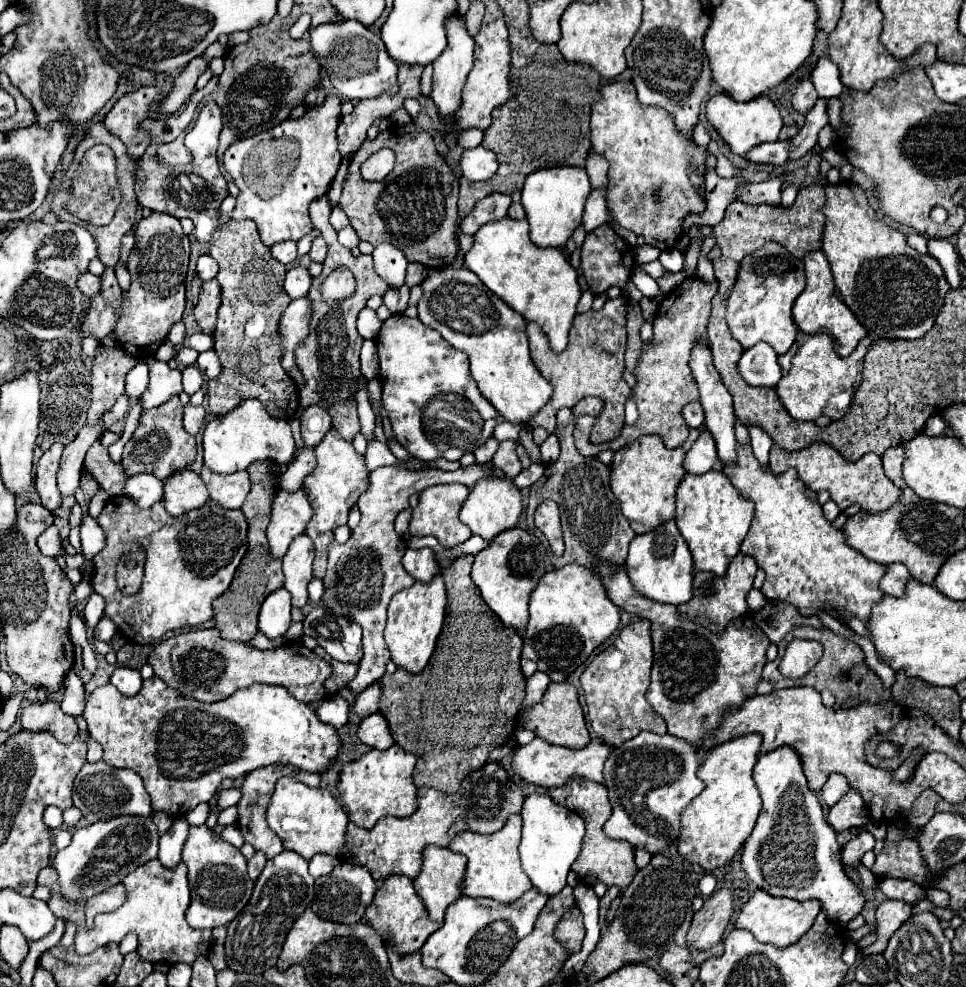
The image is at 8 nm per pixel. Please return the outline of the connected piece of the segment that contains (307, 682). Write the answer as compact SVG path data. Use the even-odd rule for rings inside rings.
M217 628L195 630L159 642L149 654L149 664L169 688L181 692L185 698L201 702L225 700L233 692L259 682L285 686L297 700L317 704L325 698L327 692L323 684L333 672L323 658L301 642L285 642L275 650L257 650L249 648L245 642L223 640Z

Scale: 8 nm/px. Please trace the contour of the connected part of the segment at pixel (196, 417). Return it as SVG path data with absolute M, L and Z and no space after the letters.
M187 404L185 406L185 412L183 412L183 424L185 424L185 430L189 432L189 434L197 434L199 430L201 430L201 426L203 426L203 420L205 420L205 408L195 408L195 406L191 406L191 404Z

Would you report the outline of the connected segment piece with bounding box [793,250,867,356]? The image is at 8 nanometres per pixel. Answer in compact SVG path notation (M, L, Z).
M813 250L807 252L803 258L805 264L805 276L807 276L807 286L803 290L803 294L795 300L793 306L793 320L797 324L797 328L801 328L801 332L805 334L817 334L817 332L825 332L833 338L835 342L835 350L839 356L849 356L861 338L867 336L867 330L859 324L859 320L853 316L853 312L845 306L845 302L835 296L835 282L833 282L833 274L829 268L829 262L825 258L825 254L821 250Z

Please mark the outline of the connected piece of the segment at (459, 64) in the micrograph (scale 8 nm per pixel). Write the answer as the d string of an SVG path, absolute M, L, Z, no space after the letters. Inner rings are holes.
M453 16L453 20L449 20L449 24L445 24L447 28L447 48L445 52L441 52L441 56L433 62L433 86L431 86L431 100L437 106L437 112L441 116L443 122L443 130L445 130L445 144L457 142L459 140L459 128L457 128L457 110L461 106L461 88L465 84L465 78L469 74L469 70L473 68L473 38L467 34L465 30L465 22L459 16Z

